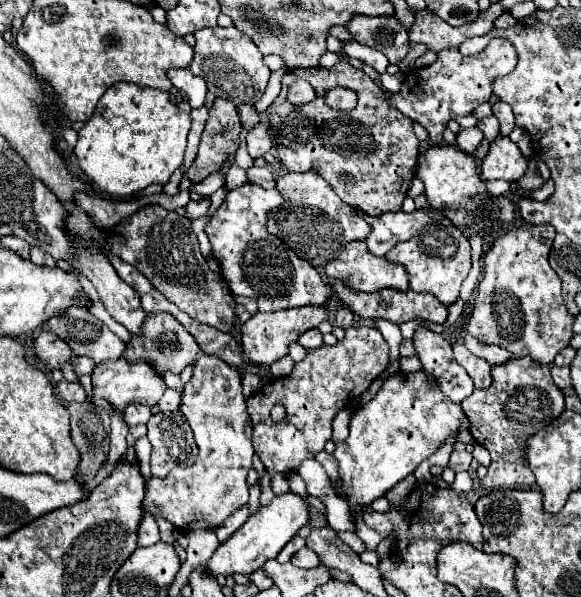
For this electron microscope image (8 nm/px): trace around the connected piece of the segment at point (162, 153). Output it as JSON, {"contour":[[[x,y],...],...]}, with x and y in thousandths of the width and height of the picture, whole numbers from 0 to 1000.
{"contour":[[[198,139],[177,156],[160,196],[136,219],[136,236],[133,236],[133,246],[126,250],[126,256],[129,256],[133,273],[143,283],[143,290],[174,320],[188,323],[191,330],[225,330],[263,307],[284,310],[291,303],[294,290],[312,280],[325,216],[329,216],[325,189],[308,186],[308,179],[291,169],[287,152],[239,146],[232,139]]]}

